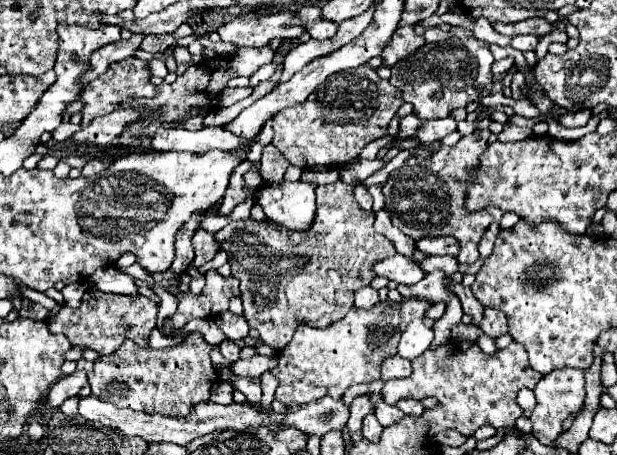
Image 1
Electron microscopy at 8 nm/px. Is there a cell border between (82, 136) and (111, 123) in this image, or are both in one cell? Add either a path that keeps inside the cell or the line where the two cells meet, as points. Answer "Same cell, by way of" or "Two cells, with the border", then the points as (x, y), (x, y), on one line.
Same cell, by way of (83, 135)

